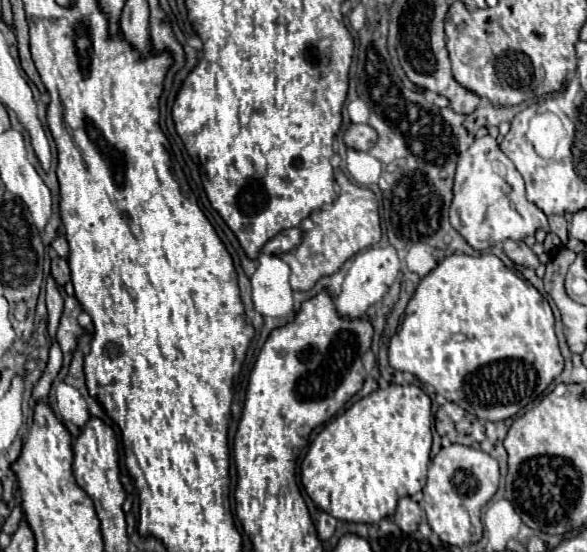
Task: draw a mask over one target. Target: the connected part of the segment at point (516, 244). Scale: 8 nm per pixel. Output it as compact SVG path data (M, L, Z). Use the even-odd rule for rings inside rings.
M506 239L504 241L504 253L508 255L510 261L514 261L520 267L536 269L540 265L538 257L534 255L534 251L524 241L510 241L510 239Z

